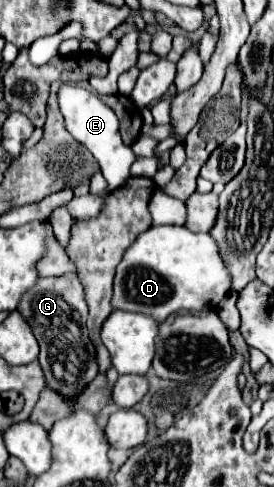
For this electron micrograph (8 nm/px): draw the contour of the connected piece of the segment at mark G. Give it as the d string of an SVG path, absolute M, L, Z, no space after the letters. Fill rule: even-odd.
M65 273L59 277L39 277L37 283L27 293L23 293L17 311L29 323L35 339L39 341L39 363L43 367L47 385L57 393L63 393L65 397L81 393L99 371L95 363L95 347L87 337L87 303L77 273ZM53 365L63 365L65 373L61 377L55 377Z

